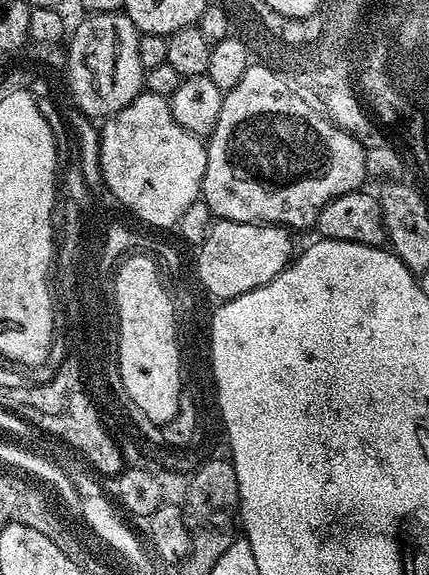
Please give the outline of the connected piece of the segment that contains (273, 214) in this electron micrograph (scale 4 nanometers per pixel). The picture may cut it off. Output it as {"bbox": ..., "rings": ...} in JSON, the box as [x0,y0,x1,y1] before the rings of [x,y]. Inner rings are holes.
{"bbox":[201,65,367,233],"rings":[[[250,65],[247,73],[239,80],[235,89],[224,92],[221,108],[219,109],[219,121],[215,121],[215,129],[207,137],[207,169],[203,173],[203,185],[201,186],[201,199],[209,206],[210,216],[217,219],[230,219],[240,223],[276,223],[278,227],[288,227],[294,232],[300,233],[304,227],[312,228],[317,222],[320,211],[331,200],[339,198],[348,191],[358,190],[366,181],[367,174],[362,170],[361,148],[353,143],[353,138],[346,138],[340,130],[334,131],[324,120],[317,118],[317,115],[306,107],[301,99],[297,99],[292,92],[288,91],[284,83],[277,79],[276,73],[271,73],[269,66]]]}

